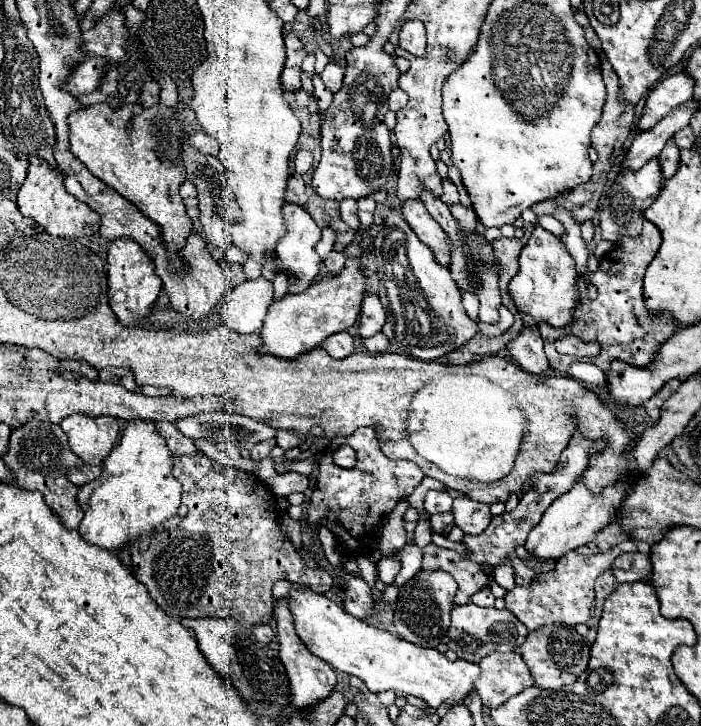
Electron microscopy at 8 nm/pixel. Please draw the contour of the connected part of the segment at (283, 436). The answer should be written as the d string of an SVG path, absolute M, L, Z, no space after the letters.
M277 431L275 441L277 441L277 445L279 445L283 451L287 451L287 449L291 449L291 447L299 447L303 439L301 439L301 437L295 439L293 431L291 431L291 433L289 433L289 431Z

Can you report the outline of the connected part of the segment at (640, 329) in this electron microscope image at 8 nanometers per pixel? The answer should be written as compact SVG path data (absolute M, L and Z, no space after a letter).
M645 219L643 233L639 237L623 237L619 247L603 255L597 271L587 271L583 277L577 277L577 283L589 281L597 287L599 293L595 299L583 297L579 301L579 305L573 311L573 323L569 323L567 327L551 327L549 323L543 323L539 327L551 369L568 371L570 365L578 360L555 351L553 343L563 333L573 333L587 341L599 341L601 353L593 359L593 363L605 373L609 371L609 363L613 359L621 359L631 365L649 365L649 345L659 345L659 339L667 339L677 329L675 319L667 315L651 315L651 311L647 311L643 303L643 273L651 263L651 253L657 253L653 241L661 241L661 231Z

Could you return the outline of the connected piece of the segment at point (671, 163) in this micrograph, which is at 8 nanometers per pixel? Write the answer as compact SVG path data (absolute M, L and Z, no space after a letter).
M669 139L663 147L663 151L659 153L659 165L661 165L661 175L663 179L669 179L671 175L675 175L677 167L679 167L679 153L677 153L677 145L673 139Z

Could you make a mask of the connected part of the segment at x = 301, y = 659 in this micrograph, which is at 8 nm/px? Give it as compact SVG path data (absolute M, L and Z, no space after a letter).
M275 599L273 609L275 609L273 617L277 623L277 637L279 637L279 645L281 645L279 657L285 665L285 671L287 671L287 677L291 683L291 705L297 709L303 709L303 707L309 707L315 701L321 701L331 695L331 691L337 683L335 671L327 663L323 663L319 657L311 655L311 651L305 649L305 643L299 639L299 635L295 631L293 615L289 611L289 599Z

